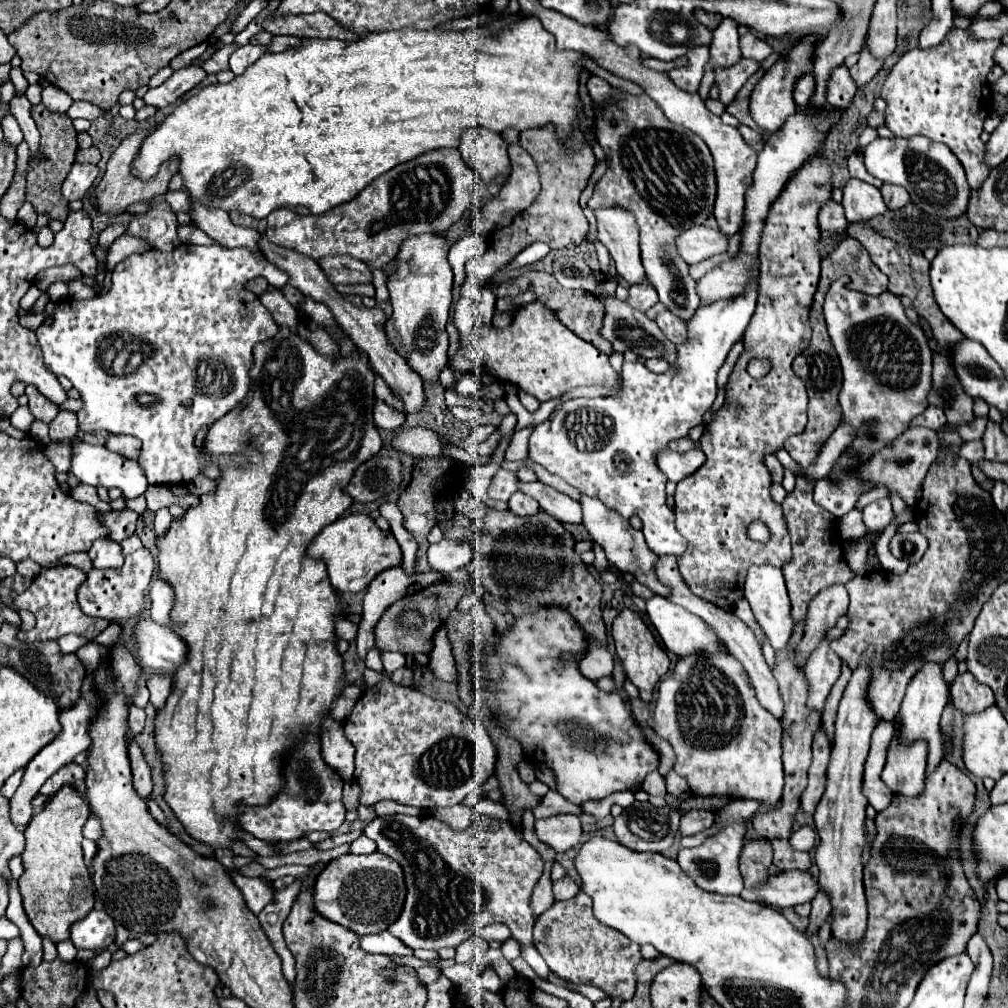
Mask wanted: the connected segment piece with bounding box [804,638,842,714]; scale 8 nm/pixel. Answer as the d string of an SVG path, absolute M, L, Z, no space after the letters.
M824 638L818 646L818 650L814 650L814 654L810 654L808 662L806 662L806 680L808 680L808 700L806 706L810 710L816 710L818 714L824 712L824 704L826 698L834 686L834 682L840 676L840 658L830 650L828 640Z

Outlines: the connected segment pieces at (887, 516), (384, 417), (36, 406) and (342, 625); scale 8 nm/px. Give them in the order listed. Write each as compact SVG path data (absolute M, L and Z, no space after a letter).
M888 498L872 502L862 510L862 520L864 520L868 532L884 530L892 522L892 518L894 518L894 512L892 512L892 506L890 506Z
M378 400L374 406L374 422L378 428L398 432L406 424L406 414L402 414L402 412L398 412L398 410L394 410L388 404Z
M26 386L26 396L30 400L28 408L30 408L30 412L34 414L36 420L42 420L42 422L48 424L56 418L60 408L54 402L50 402L46 396L42 396L34 386Z
M338 620L336 622L336 634L338 634L338 638L352 642L356 638L356 632L358 632L358 626L354 622L350 622L350 620Z

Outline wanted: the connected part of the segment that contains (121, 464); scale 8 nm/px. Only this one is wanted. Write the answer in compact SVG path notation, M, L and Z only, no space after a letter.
M78 440L72 442L72 448L74 448L72 472L80 482L90 484L90 486L104 486L104 488L116 486L124 492L126 498L138 498L146 492L148 482L146 482L144 470L140 468L140 464L136 460L128 460L122 454L110 452L110 450L106 450L106 446L92 446L92 444L78 442Z

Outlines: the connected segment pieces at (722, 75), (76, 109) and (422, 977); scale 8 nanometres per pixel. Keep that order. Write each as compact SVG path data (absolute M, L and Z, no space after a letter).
M740 60L734 68L726 68L716 72L716 86L720 88L720 102L728 106L737 92L744 86L744 82L760 68L756 60Z
M74 102L68 110L68 116L74 120L74 118L84 118L84 120L96 120L100 116L108 118L110 116L110 110L104 110L100 106L94 106L90 102Z
M420 967L416 970L418 980L423 984L429 984L435 982L442 974L441 971L430 968L430 967Z

